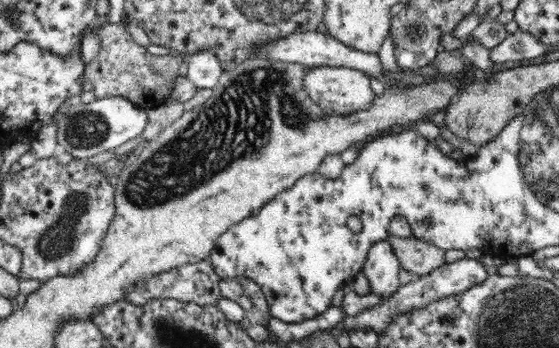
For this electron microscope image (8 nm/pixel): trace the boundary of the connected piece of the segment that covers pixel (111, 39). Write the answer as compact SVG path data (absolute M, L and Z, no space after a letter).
M122 23L102 25L97 33L101 40L101 49L85 68L84 75L84 78L90 80L97 98L122 96L146 110L150 107L156 108L171 98L174 80L179 76L187 76L187 59L173 54L151 54L146 47L138 45L132 39Z

